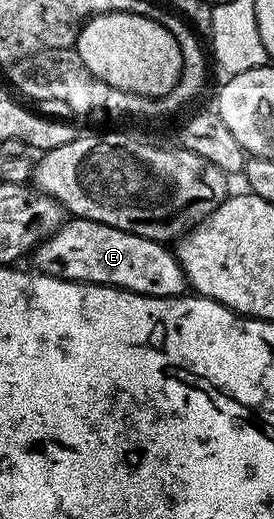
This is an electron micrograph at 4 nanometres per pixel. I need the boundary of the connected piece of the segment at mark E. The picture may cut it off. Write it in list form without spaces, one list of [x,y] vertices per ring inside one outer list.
[[[72,217],[65,220],[54,235],[50,235],[31,254],[35,272],[45,273],[63,281],[84,281],[88,285],[113,285],[131,293],[141,293],[147,297],[179,297],[185,292],[184,272],[175,252],[167,244],[151,241],[130,231],[118,231],[118,227],[106,227],[106,223],[94,223],[90,219]]]

